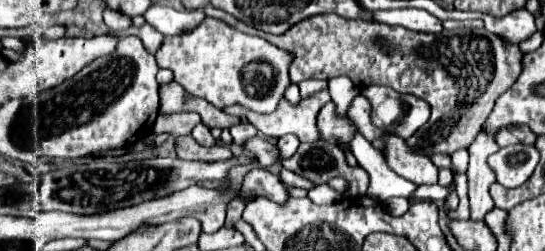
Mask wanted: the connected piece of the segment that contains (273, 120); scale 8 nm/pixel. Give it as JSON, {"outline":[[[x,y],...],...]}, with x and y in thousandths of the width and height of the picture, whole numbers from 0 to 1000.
{"outline":[[[594,355],[594,363],[583,363],[580,378],[572,378],[565,394],[550,394],[547,418],[536,418],[525,394],[517,394],[510,434],[495,458],[481,458],[481,450],[448,434],[444,418],[429,418],[429,426],[418,426],[411,442],[422,450],[422,458],[451,466],[488,546],[506,546],[510,554],[525,530],[536,530],[554,570],[572,570],[572,562],[583,562],[583,546],[587,546],[583,506],[580,506],[583,442],[602,402],[606,402],[606,371],[602,371],[602,355]]]}

